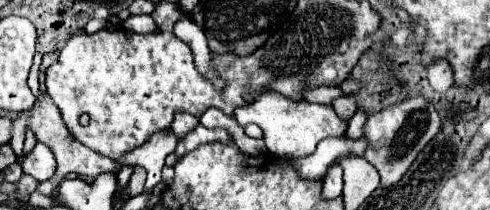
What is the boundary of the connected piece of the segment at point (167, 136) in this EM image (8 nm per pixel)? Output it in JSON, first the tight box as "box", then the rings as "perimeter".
{"box":[120,130,178,192],"perimeter":[[[172,130],[158,132],[154,134],[142,148],[136,148],[132,154],[126,154],[120,164],[130,164],[130,166],[144,166],[148,172],[146,178],[145,192],[150,192],[156,184],[162,182],[162,166],[164,158],[174,152],[178,144],[178,136]]]}

